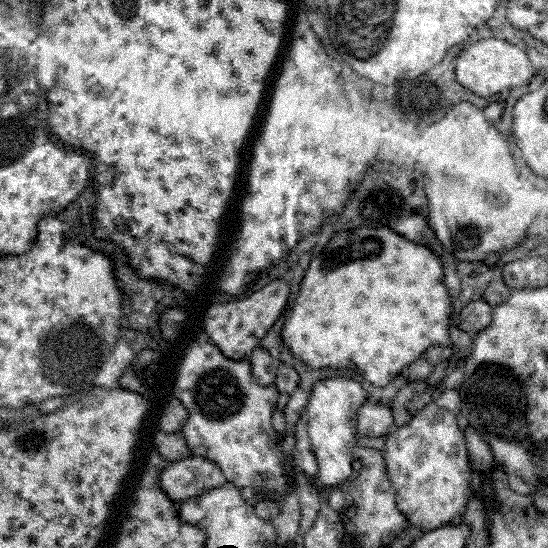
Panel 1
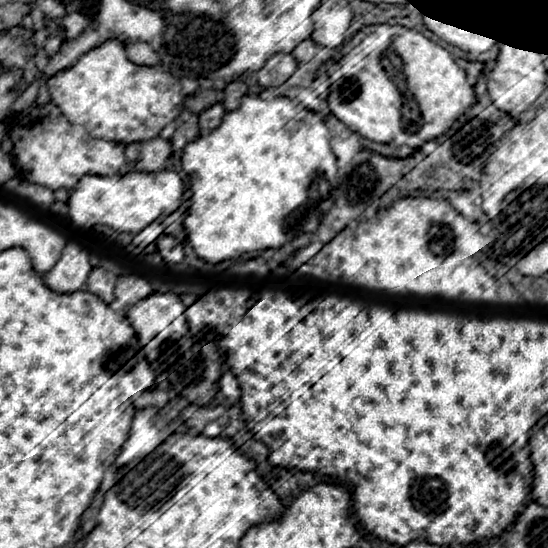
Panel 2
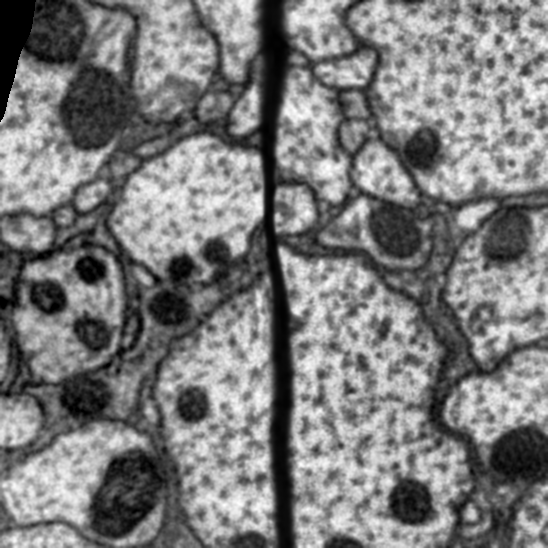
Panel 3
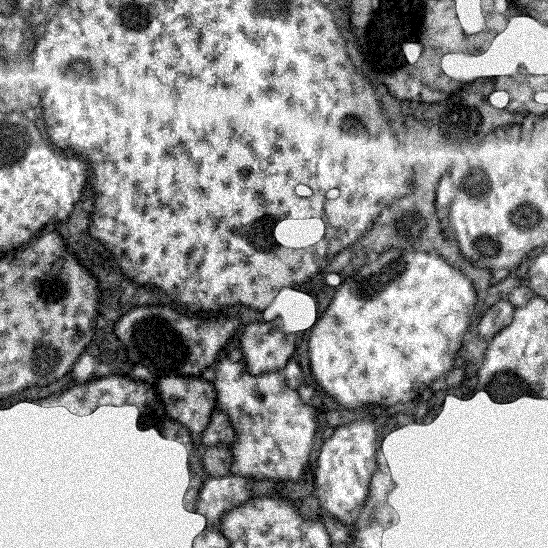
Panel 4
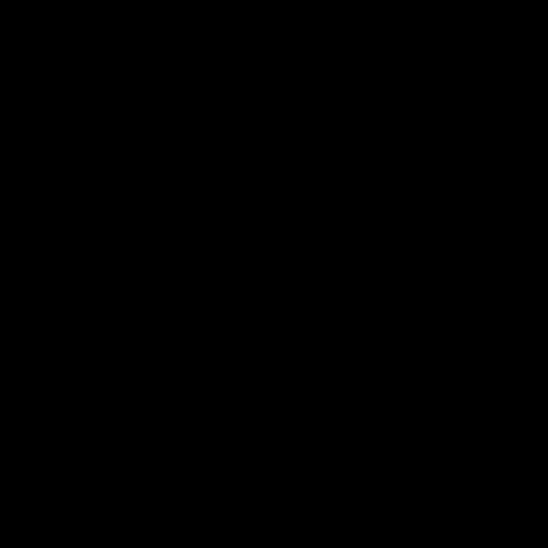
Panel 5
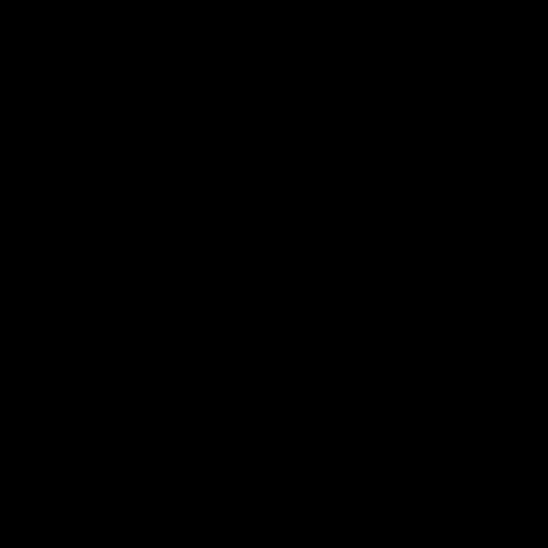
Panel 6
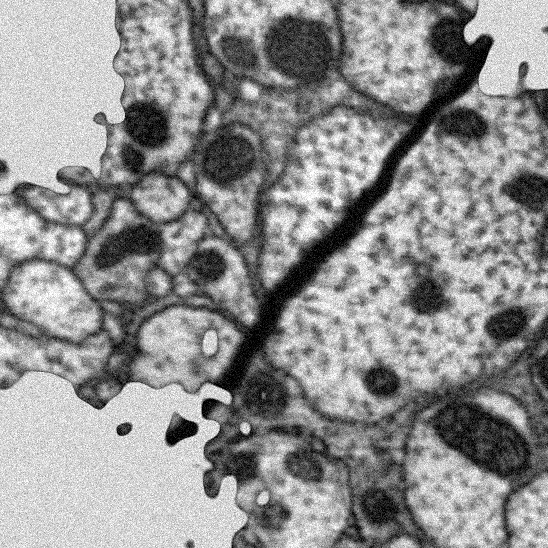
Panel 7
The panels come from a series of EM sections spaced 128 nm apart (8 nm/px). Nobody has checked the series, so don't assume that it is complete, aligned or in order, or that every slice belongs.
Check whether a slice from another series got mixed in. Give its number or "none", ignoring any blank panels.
none

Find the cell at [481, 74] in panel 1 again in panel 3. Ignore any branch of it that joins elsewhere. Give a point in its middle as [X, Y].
[10, 420]

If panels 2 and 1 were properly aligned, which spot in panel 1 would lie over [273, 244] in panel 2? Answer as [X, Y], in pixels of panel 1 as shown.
[308, 284]

